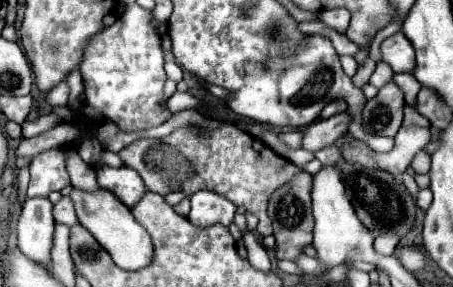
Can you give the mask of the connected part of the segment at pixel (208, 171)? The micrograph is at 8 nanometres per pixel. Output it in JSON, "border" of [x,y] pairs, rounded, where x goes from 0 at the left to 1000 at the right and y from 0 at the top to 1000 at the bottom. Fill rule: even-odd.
{"border":[[[497,429],[488,449],[457,449],[453,477],[417,470],[413,449],[395,443],[364,484],[302,484],[263,540],[280,582],[311,610],[325,659],[338,672],[369,679],[377,666],[404,666],[426,679],[430,666],[457,659],[501,686],[519,721],[536,714],[541,735],[572,763],[567,805],[576,819],[603,812],[589,756],[594,679],[660,603],[656,575],[616,547],[594,505],[581,505],[581,491],[545,470],[510,429]]]}

